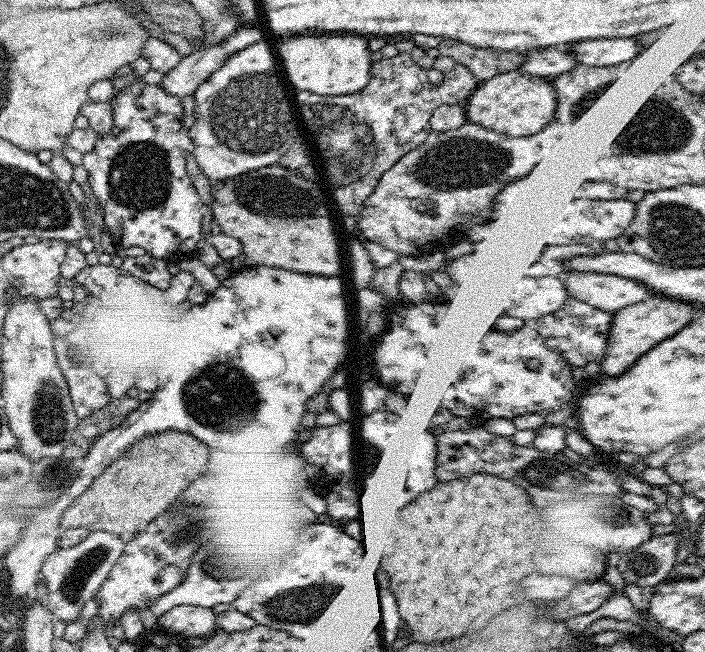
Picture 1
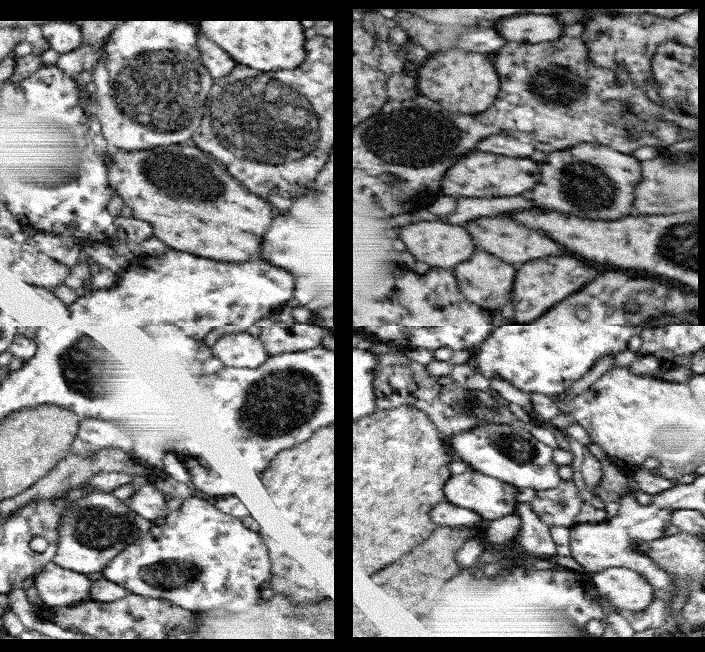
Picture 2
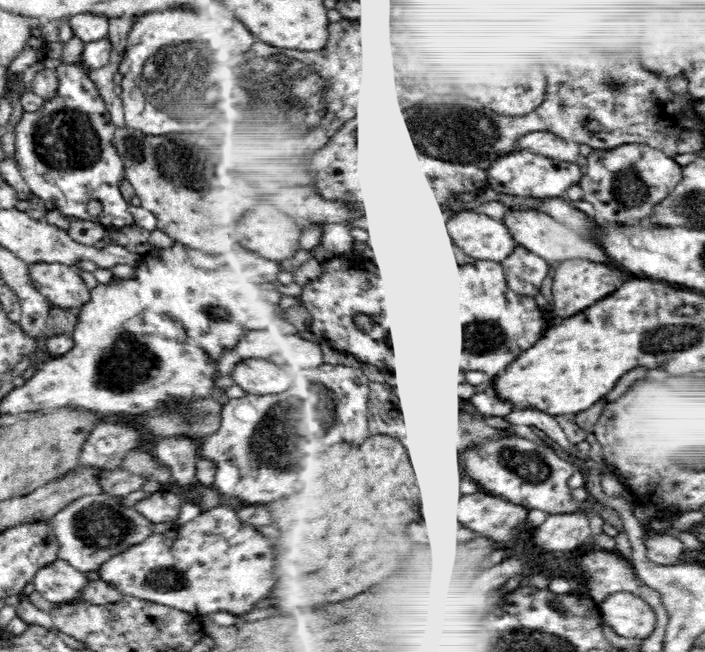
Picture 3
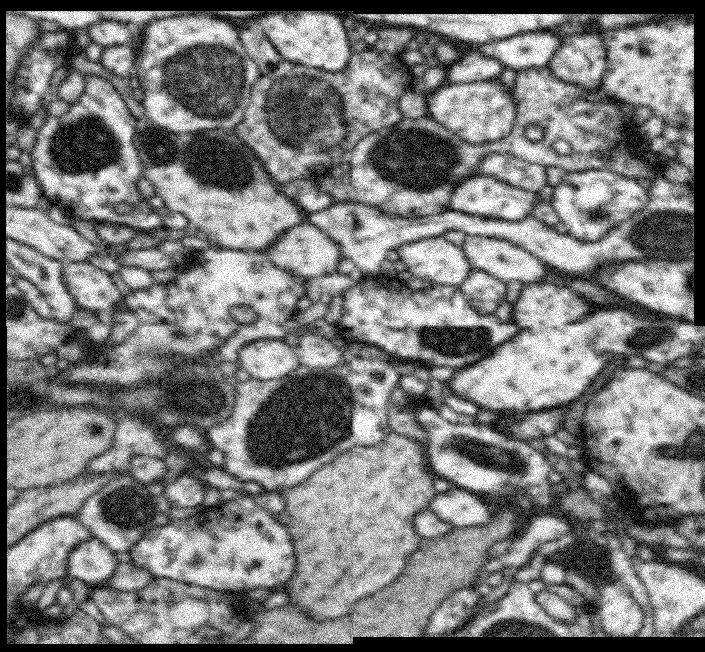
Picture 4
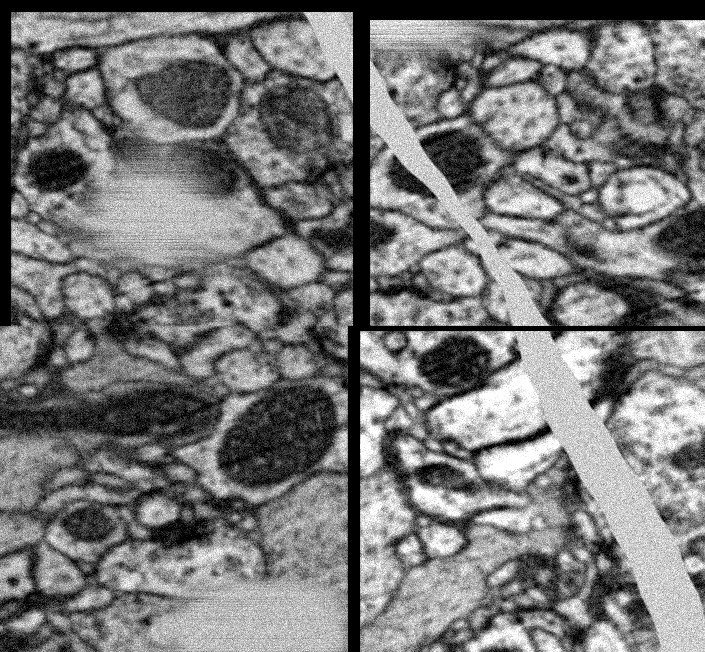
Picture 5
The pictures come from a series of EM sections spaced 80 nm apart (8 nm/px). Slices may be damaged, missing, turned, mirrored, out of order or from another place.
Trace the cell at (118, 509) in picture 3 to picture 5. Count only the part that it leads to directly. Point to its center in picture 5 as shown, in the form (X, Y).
(85, 529)

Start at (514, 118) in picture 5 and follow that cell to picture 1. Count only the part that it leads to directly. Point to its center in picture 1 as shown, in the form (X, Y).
(513, 102)

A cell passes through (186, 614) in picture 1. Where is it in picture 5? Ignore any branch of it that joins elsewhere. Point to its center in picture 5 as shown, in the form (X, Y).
(57, 575)

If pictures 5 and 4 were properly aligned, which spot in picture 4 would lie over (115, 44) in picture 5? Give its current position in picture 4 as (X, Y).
(142, 24)

